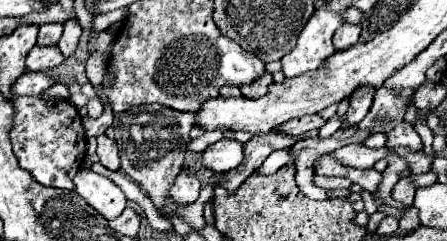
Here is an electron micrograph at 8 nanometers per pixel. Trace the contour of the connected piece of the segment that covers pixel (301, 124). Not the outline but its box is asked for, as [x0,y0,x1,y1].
[276,114,324,136]

